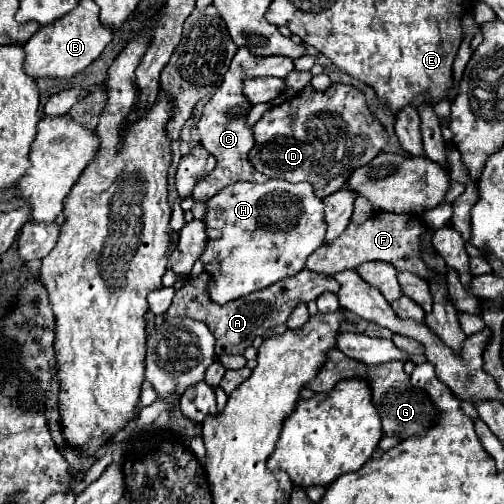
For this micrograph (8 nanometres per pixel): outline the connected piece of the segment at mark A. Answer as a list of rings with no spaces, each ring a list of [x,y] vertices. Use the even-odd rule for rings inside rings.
[[[302,271],[296,277],[288,277],[286,281],[278,281],[270,287],[266,287],[264,291],[254,291],[248,297],[240,297],[232,303],[226,305],[216,305],[212,301],[208,301],[208,275],[202,273],[196,279],[186,279],[184,287],[180,291],[176,291],[174,295],[174,303],[170,305],[170,309],[166,311],[164,319],[172,319],[172,317],[192,317],[198,321],[204,321],[212,335],[216,337],[216,355],[242,355],[244,349],[248,345],[252,345],[254,337],[262,337],[266,329],[276,327],[286,323],[290,311],[300,305],[300,303],[310,303],[314,299],[318,299],[322,293],[332,291],[338,293],[338,283],[332,277],[320,277],[312,271]]]

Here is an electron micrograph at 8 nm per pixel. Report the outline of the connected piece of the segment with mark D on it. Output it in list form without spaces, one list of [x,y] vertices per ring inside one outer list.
[[[308,83],[284,105],[270,107],[252,127],[252,133],[254,147],[248,159],[256,171],[290,183],[308,181],[320,199],[340,191],[352,169],[372,161],[388,141],[384,127],[368,111],[362,91],[342,83],[330,85],[326,91],[316,91]]]

